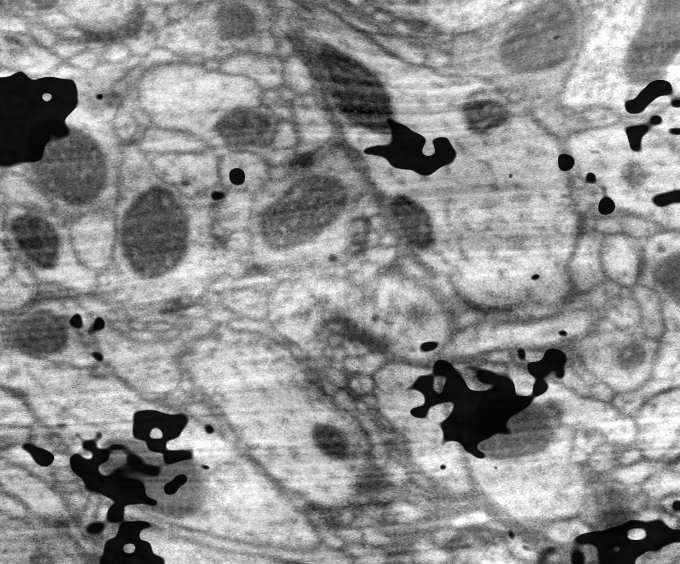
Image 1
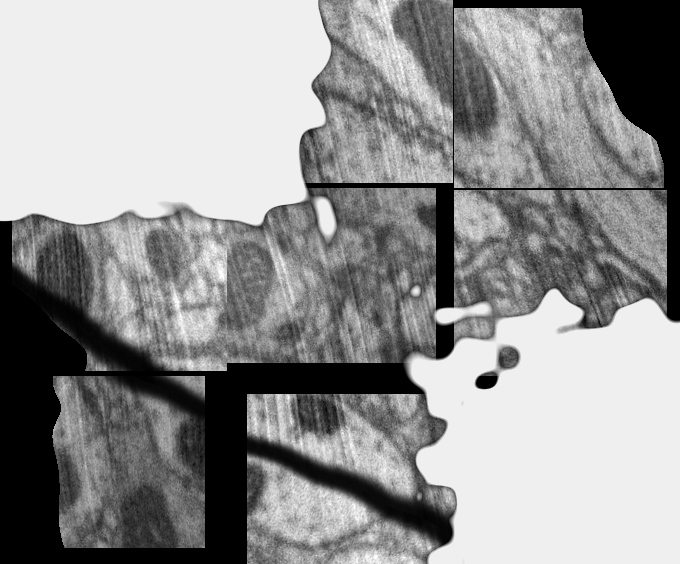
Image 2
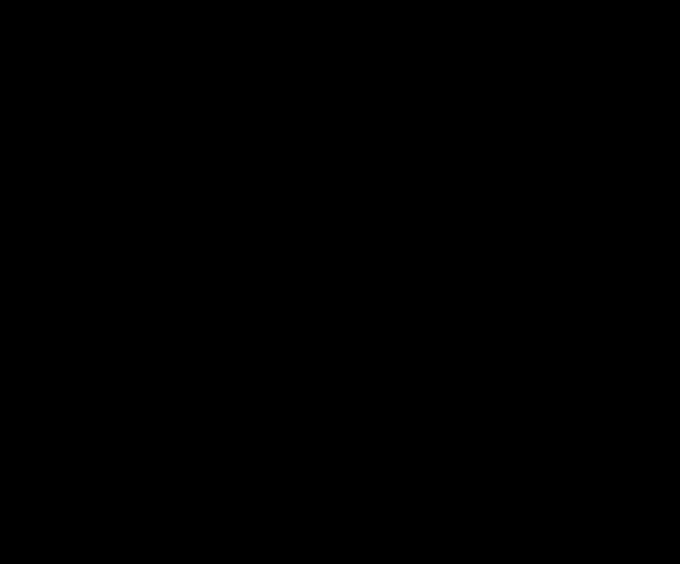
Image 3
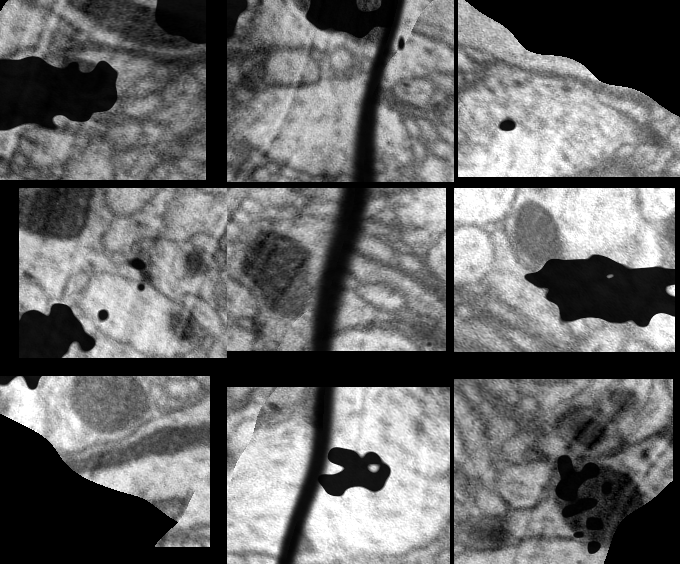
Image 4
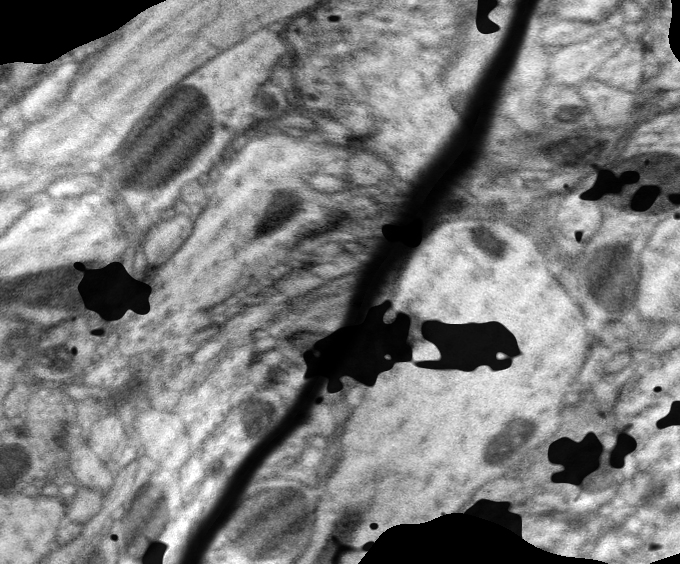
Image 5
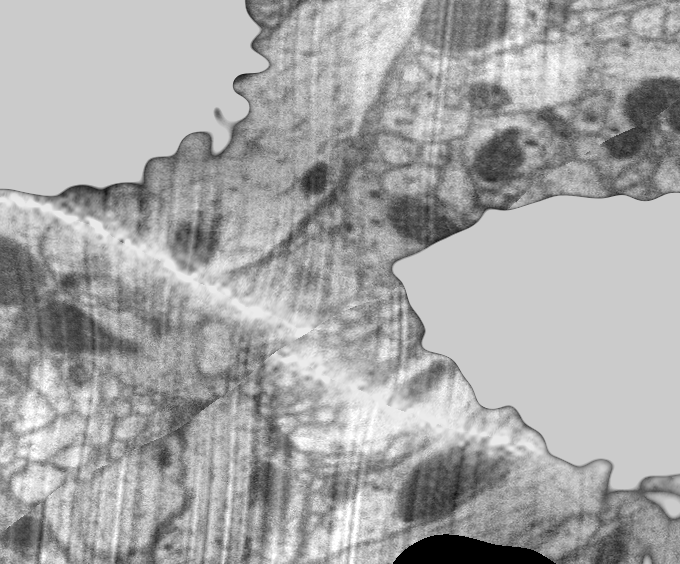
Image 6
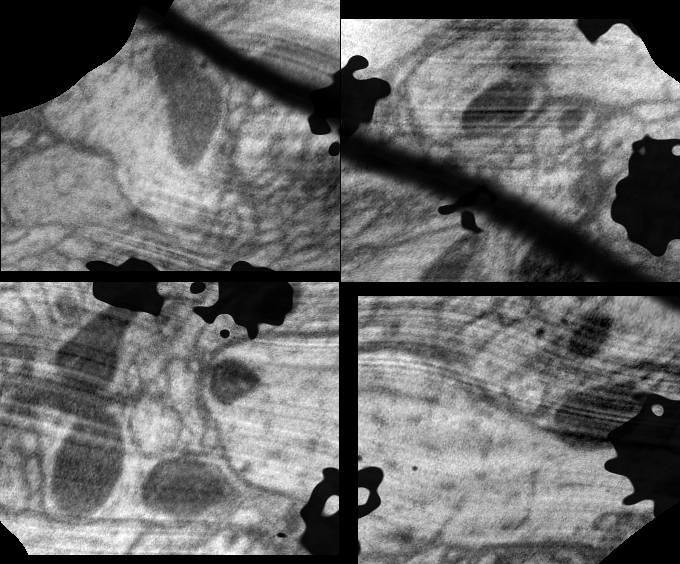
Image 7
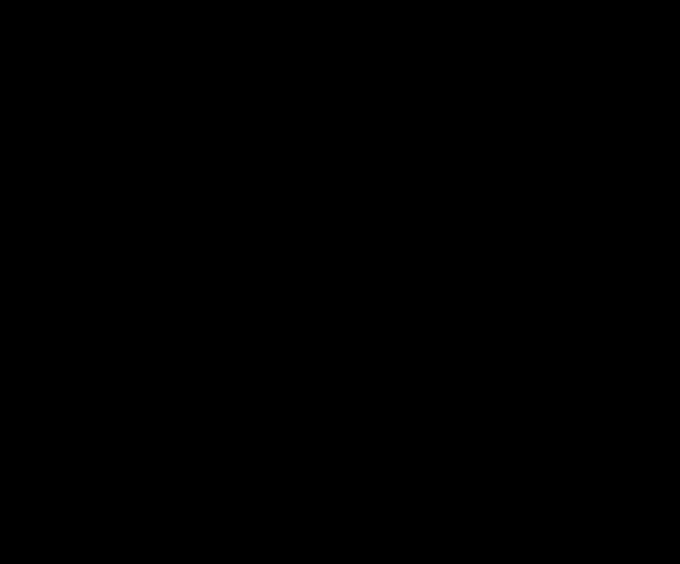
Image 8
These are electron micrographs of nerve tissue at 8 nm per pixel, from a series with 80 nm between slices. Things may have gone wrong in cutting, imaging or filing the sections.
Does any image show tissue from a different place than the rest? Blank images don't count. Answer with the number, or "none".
none

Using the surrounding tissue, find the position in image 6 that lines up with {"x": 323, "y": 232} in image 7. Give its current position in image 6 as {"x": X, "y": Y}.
{"x": 342, "y": 343}

